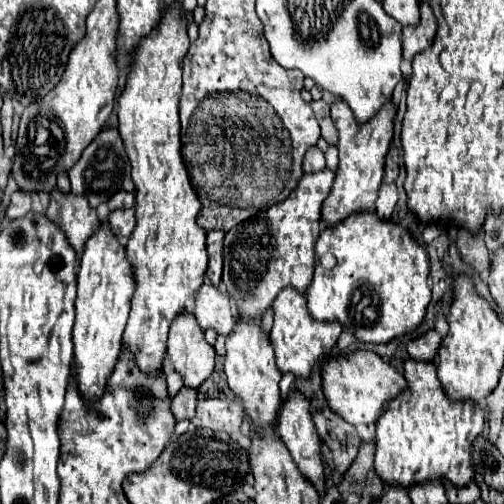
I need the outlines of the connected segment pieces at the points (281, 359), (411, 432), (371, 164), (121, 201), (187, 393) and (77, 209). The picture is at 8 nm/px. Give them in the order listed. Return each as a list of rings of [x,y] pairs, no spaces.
[[[285,287],[275,297],[273,311],[275,311],[275,323],[269,339],[275,349],[277,367],[281,371],[295,373],[295,377],[309,377],[315,361],[323,361],[325,357],[331,355],[331,349],[335,347],[343,331],[341,325],[337,325],[337,321],[313,321],[313,317],[309,317],[309,311],[307,311],[305,297],[293,287]]]
[[[413,361],[403,363],[403,377],[407,379],[407,389],[385,403],[385,411],[377,419],[377,453],[375,453],[375,471],[385,485],[399,485],[409,489],[413,483],[443,479],[447,477],[453,485],[465,485],[473,479],[471,465],[471,443],[485,429],[485,409],[473,401],[451,401],[435,373],[433,361]]]
[[[335,101],[331,105],[331,117],[337,127],[337,147],[339,147],[339,167],[335,171],[335,181],[331,187],[329,197],[323,201],[323,219],[327,225],[335,225],[349,217],[351,213],[373,209],[377,201],[377,193],[383,181],[383,167],[385,155],[393,137],[393,119],[395,119],[395,105],[387,101],[373,121],[359,125],[353,117],[353,111],[345,105],[345,101]]]
[[[119,191],[115,197],[111,197],[109,201],[107,201],[107,207],[109,207],[109,211],[113,211],[113,209],[127,209],[127,207],[133,207],[135,205],[135,197],[133,197],[133,193],[129,193],[129,191]]]
[[[181,387],[179,393],[173,397],[173,415],[177,419],[191,419],[197,405],[197,389],[185,389]]]
[[[57,187],[53,193],[49,193],[49,197],[49,219],[63,227],[69,241],[73,243],[73,249],[77,251],[77,257],[81,257],[85,241],[97,231],[99,219],[95,209],[89,207],[89,201],[85,201],[85,197],[77,197],[71,191],[61,193]]]

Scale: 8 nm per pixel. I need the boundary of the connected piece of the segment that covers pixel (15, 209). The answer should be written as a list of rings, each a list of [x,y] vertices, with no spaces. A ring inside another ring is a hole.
[[[17,189],[11,195],[11,203],[7,207],[7,219],[17,219],[23,217],[31,211],[31,193],[21,193],[21,189]]]

